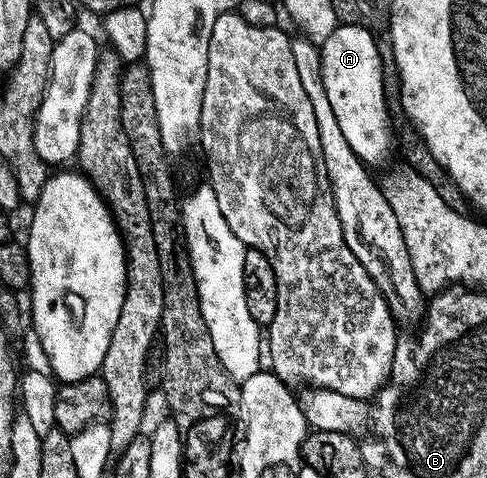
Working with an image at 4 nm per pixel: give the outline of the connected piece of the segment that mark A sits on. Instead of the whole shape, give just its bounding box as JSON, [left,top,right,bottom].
[319,23,395,166]

